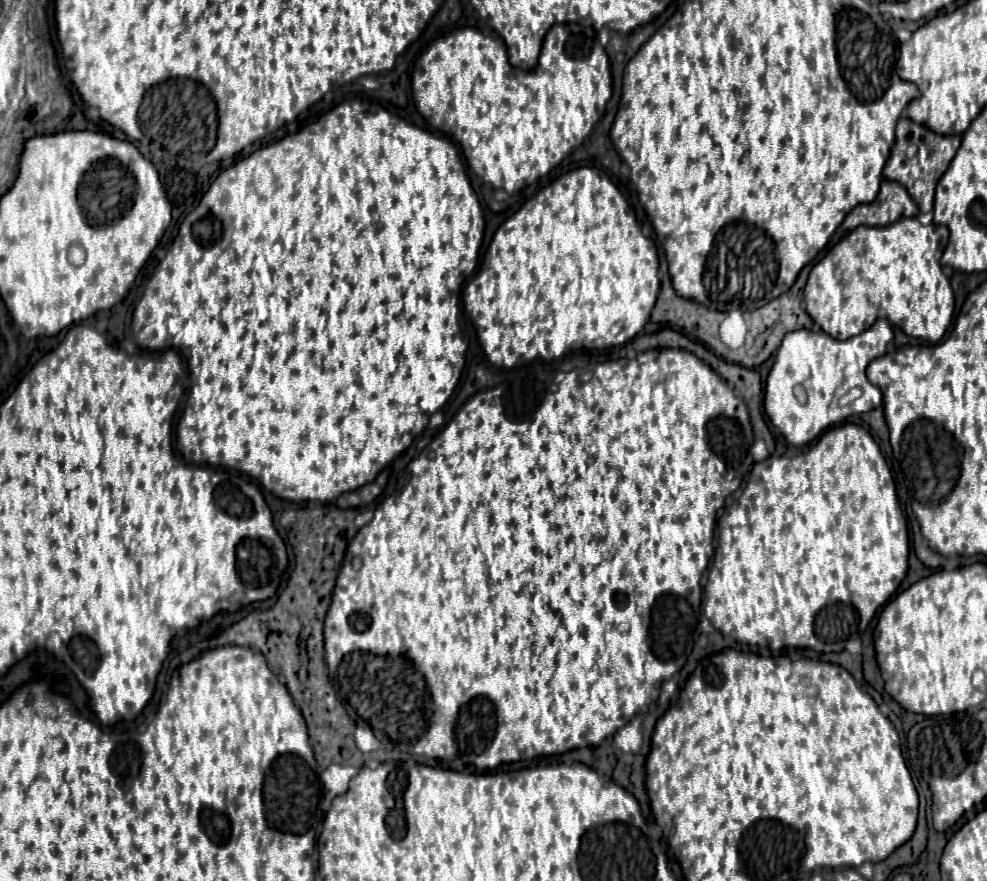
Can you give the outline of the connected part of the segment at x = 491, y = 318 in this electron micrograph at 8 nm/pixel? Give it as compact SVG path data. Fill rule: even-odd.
M581 167L575 171L569 171L567 175L559 177L553 181L553 185L541 189L533 199L529 199L511 219L507 219L497 233L493 235L489 249L482 260L477 274L471 279L471 283L463 291L463 305L465 311L469 313L471 319L475 319L475 329L481 339L483 351L487 353L491 365L495 367L519 367L525 363L531 363L535 359L559 359L569 351L579 351L579 349L607 349L607 347L617 347L627 341L631 341L649 321L651 309L655 307L657 293L659 293L659 259L655 243L645 237L641 227L637 222L635 213L619 193L619 189L611 183L611 179L601 171L601 169L591 169L591 167Z

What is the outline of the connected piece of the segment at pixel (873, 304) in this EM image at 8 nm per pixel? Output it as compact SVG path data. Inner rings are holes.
M899 219L887 227L857 227L841 239L813 269L805 285L805 305L809 317L833 339L847 341L867 329L877 319L887 319L907 335L927 343L939 343L953 319L953 291L941 269L941 255L949 241L943 225L921 225L919 219Z

